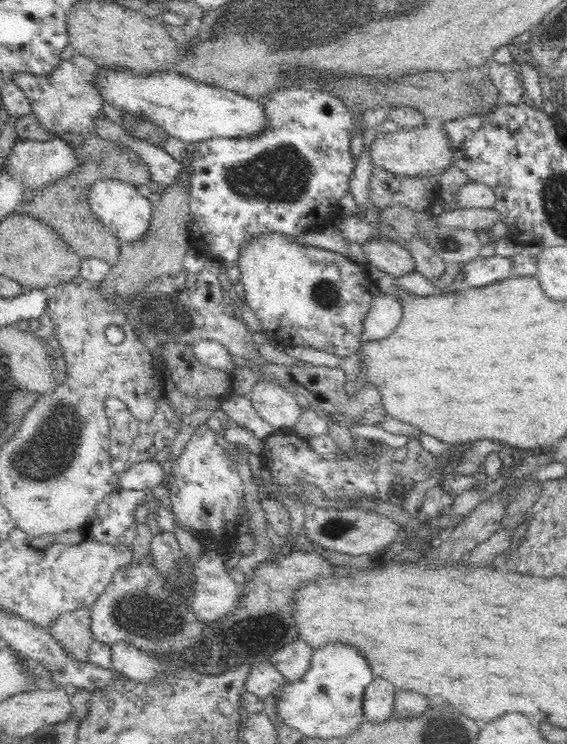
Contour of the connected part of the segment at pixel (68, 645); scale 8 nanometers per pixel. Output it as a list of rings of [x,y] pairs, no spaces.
[[[80,608],[60,616],[60,619],[54,620],[50,633],[69,656],[80,662],[89,662],[89,647],[94,641],[90,609]]]

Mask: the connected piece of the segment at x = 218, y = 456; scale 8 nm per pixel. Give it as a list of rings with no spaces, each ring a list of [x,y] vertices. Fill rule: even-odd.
[[[208,422],[200,423],[186,443],[186,446],[177,461],[169,463],[169,493],[172,500],[172,511],[177,520],[188,529],[194,536],[201,536],[204,540],[210,540],[217,543],[217,550],[222,554],[232,553],[234,540],[238,535],[236,529],[237,516],[248,516],[249,512],[243,512],[246,509],[244,504],[244,484],[240,480],[236,468],[231,465],[231,450],[227,452],[220,447],[218,443],[218,435],[209,426]]]

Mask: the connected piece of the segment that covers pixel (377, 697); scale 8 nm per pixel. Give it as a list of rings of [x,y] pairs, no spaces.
[[[376,677],[366,687],[363,696],[363,720],[373,723],[384,723],[391,718],[395,702],[395,686],[384,678]]]

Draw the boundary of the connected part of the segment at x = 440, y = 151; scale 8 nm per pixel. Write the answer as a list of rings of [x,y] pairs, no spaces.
[[[430,126],[416,127],[415,129],[401,129],[388,134],[378,134],[370,143],[370,158],[375,166],[390,171],[395,175],[407,177],[439,175],[452,166],[453,152],[448,141],[448,135],[443,130],[436,130]]]

